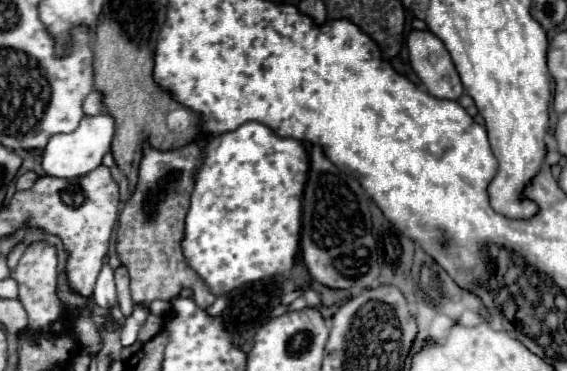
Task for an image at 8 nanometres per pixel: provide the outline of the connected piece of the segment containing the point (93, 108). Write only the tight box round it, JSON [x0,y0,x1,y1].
[82,91,104,115]

